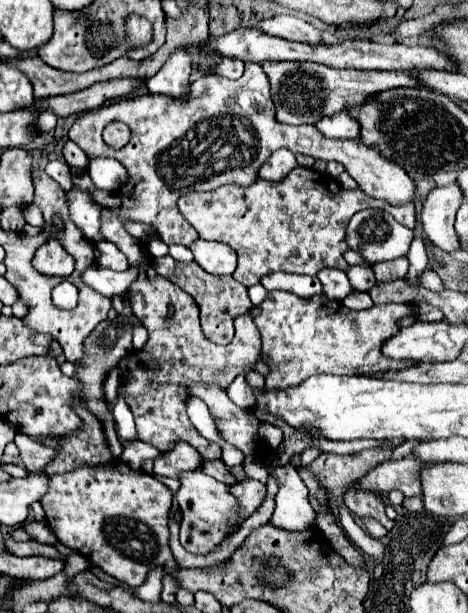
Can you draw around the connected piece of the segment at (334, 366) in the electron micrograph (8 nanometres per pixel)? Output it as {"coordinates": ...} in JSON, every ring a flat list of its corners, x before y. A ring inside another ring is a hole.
{"coordinates":[[273,291,265,297,265,301,261,305,257,305,257,309,259,309,259,315,253,317,253,321,263,337,261,361,269,367,269,373,265,377,267,389,299,385,301,381,305,381,305,377,311,377,317,373,371,375,377,371,403,369,407,365,413,365,411,361,393,361,393,359,387,359,381,355,381,343,399,331,397,321,409,313,407,305,391,303,391,305,373,305,371,309,363,309,363,311,353,311,341,303,335,303,335,313,333,313,333,307,329,305,327,297,321,293,303,299,289,291]]}

